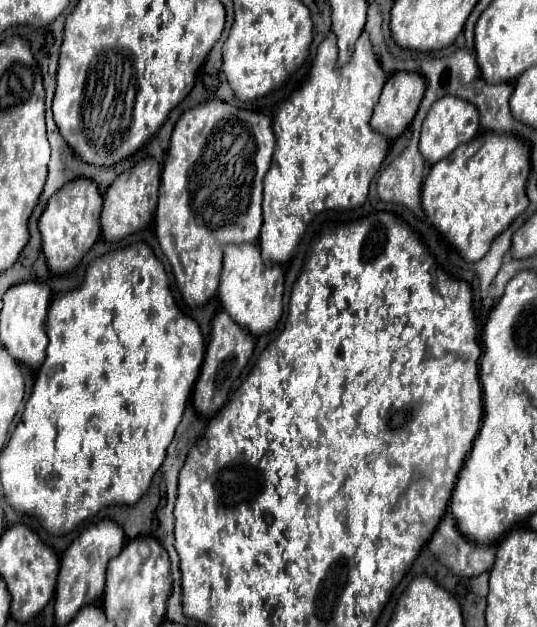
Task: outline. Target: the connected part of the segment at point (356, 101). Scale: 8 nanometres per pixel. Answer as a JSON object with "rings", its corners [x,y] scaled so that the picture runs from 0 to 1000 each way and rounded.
{"rings":[[[676,49],[672,59],[661,69],[661,81],[646,104],[628,107],[628,75],[624,59],[613,53],[605,65],[590,78],[590,91],[579,104],[579,116],[572,129],[561,136],[557,145],[549,145],[516,177],[508,193],[508,209],[516,219],[516,234],[508,244],[505,270],[493,282],[493,305],[490,305],[490,362],[482,378],[482,394],[493,416],[508,416],[520,423],[531,423],[546,413],[575,352],[581,352],[590,340],[601,337],[650,337],[676,327],[687,308],[687,292],[706,273],[724,228],[713,215],[695,209],[687,203],[687,190],[695,180],[698,164],[706,161],[709,142],[721,129],[721,120],[713,116],[695,78],[687,56]]]}

